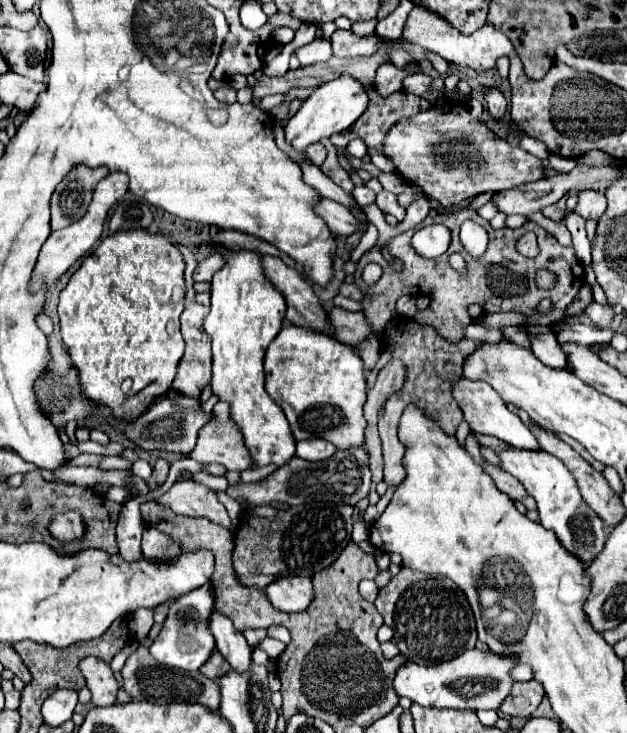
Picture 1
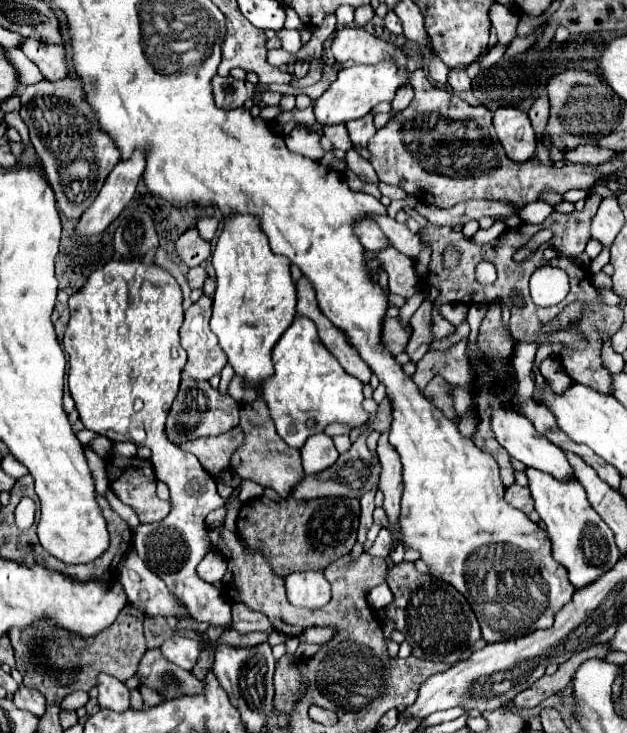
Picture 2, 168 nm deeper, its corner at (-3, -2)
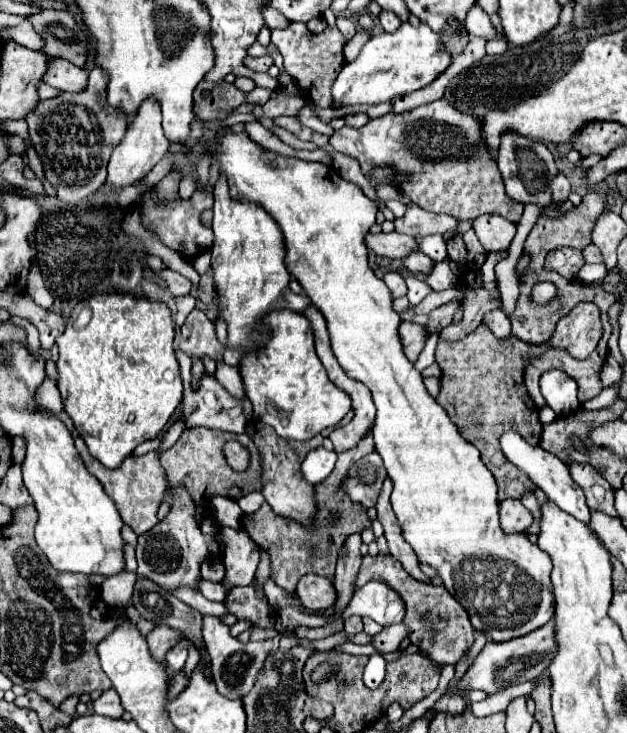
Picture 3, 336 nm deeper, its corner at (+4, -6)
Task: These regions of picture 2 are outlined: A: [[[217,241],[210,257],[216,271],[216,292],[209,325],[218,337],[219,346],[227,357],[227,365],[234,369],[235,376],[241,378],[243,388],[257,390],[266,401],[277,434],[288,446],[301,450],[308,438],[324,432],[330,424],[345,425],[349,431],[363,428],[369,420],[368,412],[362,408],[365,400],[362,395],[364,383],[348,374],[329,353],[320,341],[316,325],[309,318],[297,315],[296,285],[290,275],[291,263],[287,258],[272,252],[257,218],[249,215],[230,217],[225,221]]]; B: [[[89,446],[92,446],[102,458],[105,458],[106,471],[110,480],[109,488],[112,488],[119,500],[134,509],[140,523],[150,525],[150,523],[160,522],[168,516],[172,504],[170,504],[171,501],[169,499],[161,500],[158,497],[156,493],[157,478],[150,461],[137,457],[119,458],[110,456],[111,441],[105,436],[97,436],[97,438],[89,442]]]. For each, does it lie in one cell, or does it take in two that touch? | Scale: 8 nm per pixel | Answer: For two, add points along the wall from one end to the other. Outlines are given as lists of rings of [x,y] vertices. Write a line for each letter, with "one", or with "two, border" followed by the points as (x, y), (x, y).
A: two, border (297, 315), (275, 342), (271, 350), (270, 358), (273, 373), (261, 386), (260, 391)
B: one

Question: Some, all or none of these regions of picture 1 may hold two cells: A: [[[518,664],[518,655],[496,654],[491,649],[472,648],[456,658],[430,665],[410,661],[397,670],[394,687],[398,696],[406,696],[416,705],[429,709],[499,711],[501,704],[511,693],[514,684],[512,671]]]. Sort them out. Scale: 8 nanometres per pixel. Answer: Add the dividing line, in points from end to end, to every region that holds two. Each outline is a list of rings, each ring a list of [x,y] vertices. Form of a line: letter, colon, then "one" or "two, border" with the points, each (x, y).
A: one

